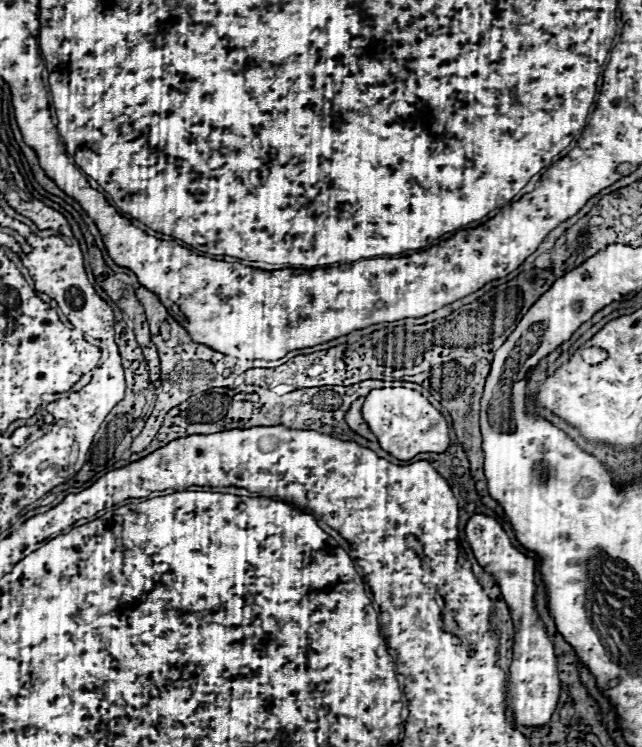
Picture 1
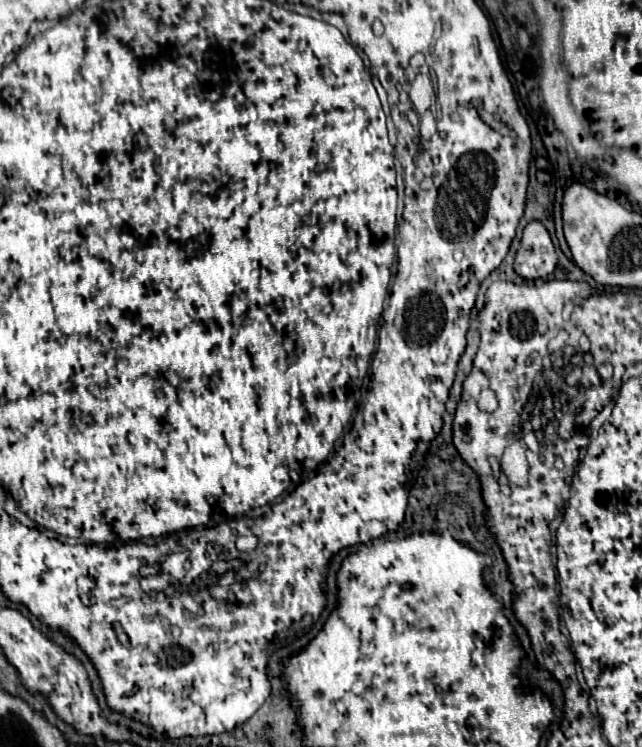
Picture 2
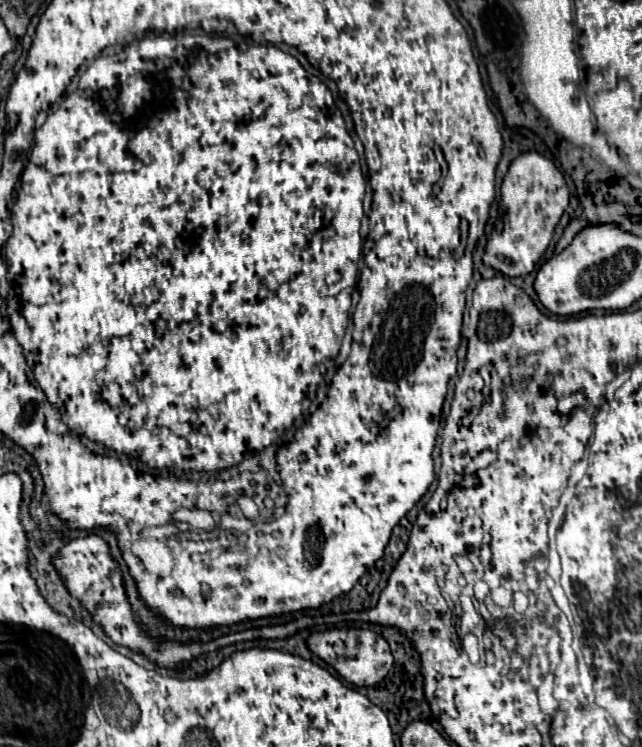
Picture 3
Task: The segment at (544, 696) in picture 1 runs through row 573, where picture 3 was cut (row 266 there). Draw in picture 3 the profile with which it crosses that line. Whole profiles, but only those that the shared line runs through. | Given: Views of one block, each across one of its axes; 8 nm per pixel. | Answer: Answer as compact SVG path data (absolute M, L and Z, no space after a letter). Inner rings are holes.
M530 151L512 160L502 182L500 196L506 207L502 218L504 226L502 230L494 230L490 234L482 260L486 266L510 278L526 276L536 268L552 240L554 228L568 206L568 188L562 172L554 166L552 160L536 151Z

